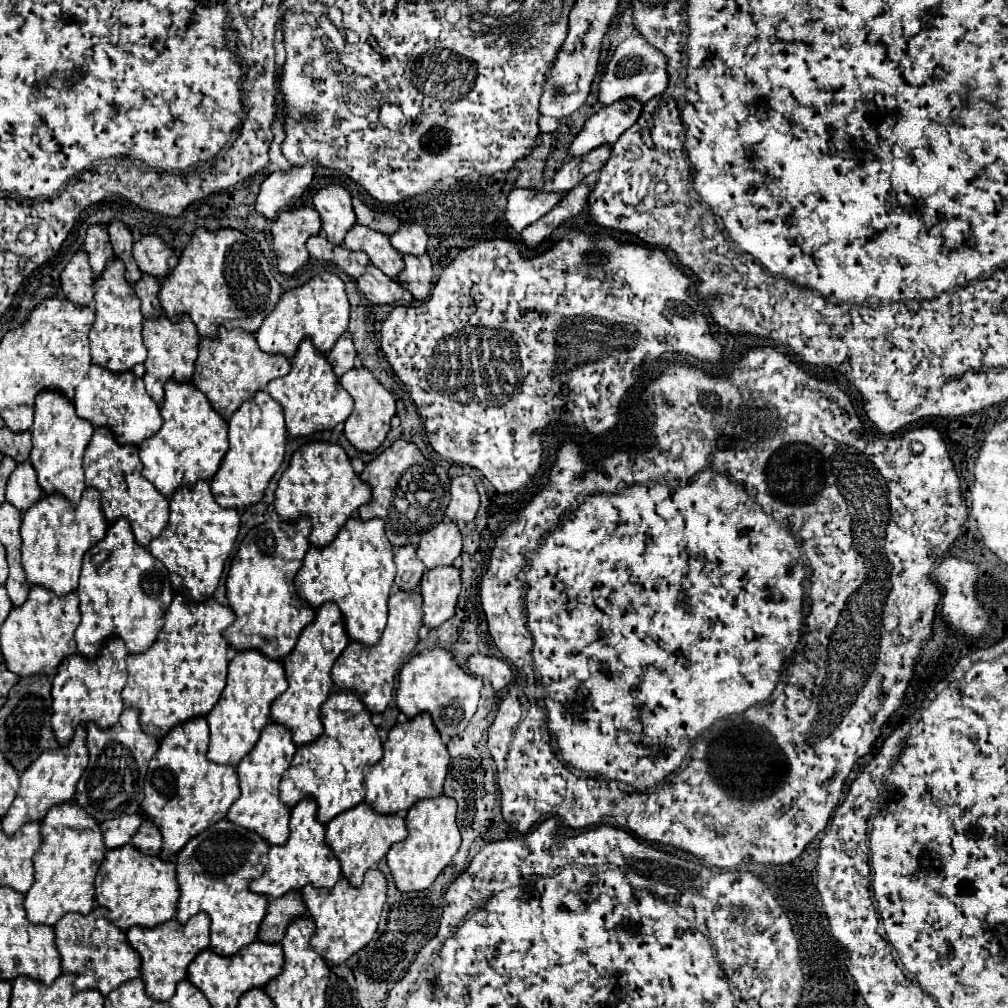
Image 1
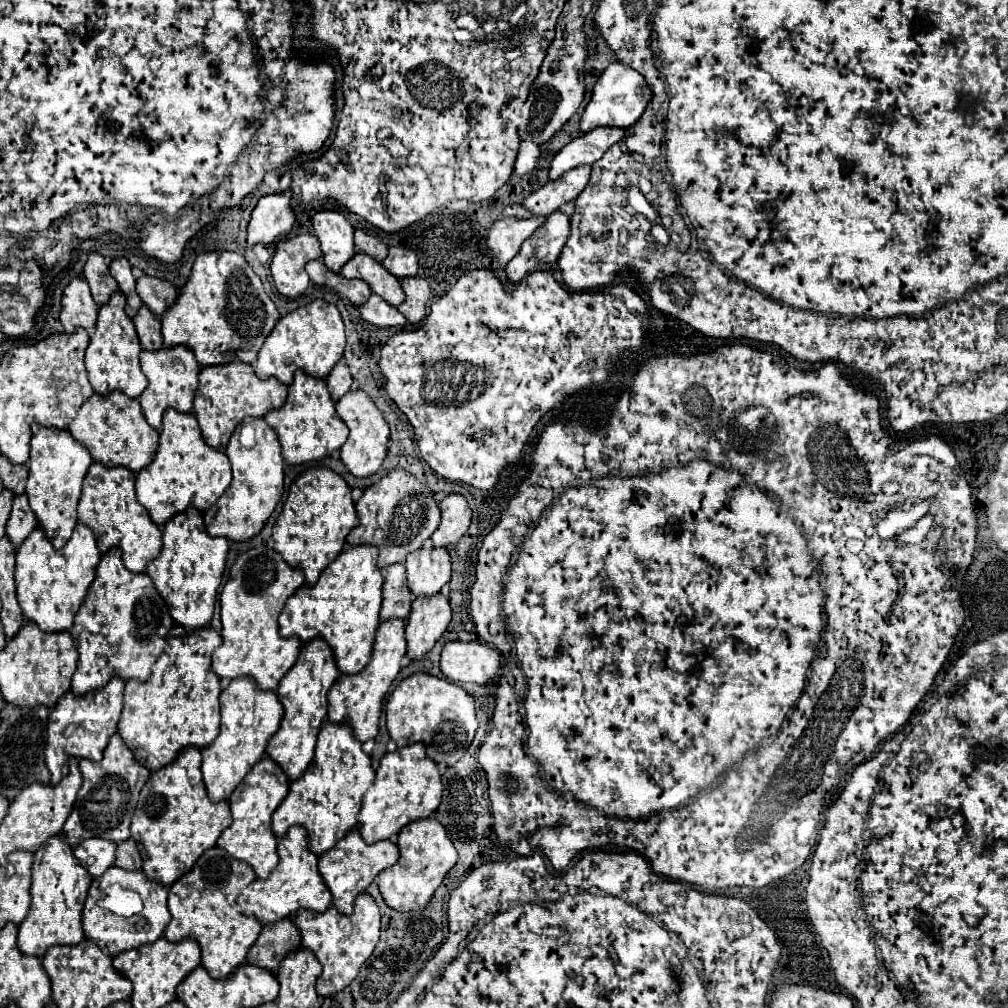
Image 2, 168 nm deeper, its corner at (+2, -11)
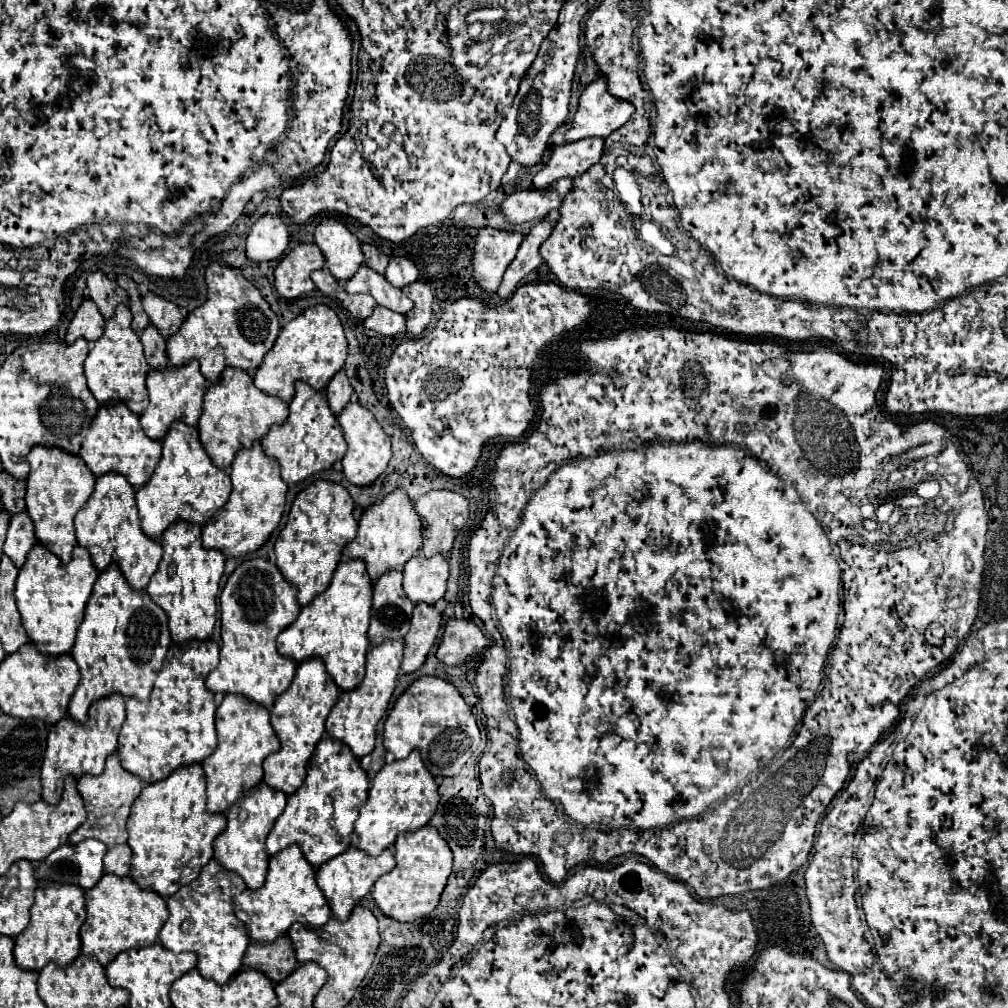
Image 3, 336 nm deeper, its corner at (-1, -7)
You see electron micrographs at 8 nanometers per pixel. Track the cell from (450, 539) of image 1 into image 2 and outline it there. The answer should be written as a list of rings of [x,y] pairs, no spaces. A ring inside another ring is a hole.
[[[421,548],[409,554],[405,566],[409,588],[415,596],[437,594],[451,580],[451,556],[447,548]]]

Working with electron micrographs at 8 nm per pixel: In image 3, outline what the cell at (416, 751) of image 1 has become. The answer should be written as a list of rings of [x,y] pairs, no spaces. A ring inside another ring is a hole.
[[[412,752],[404,760],[396,760],[392,764],[384,764],[382,770],[374,776],[372,786],[368,790],[368,800],[360,808],[360,814],[352,832],[352,846],[378,856],[386,848],[390,848],[400,832],[414,832],[428,824],[428,818],[436,812],[438,806],[438,786],[424,768],[420,760],[420,752]]]

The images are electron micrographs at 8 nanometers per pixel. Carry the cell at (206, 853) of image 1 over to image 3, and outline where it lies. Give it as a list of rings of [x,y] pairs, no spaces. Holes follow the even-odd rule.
[[[210,860],[208,866],[200,872],[196,882],[180,888],[168,904],[168,920],[158,934],[158,942],[166,950],[190,950],[198,954],[196,968],[204,978],[214,980],[216,984],[226,984],[242,966],[242,956],[248,948],[248,938],[244,938],[244,926],[236,922],[232,914],[232,898],[246,890],[244,880],[230,870],[224,870],[216,860]],[[228,880],[228,886],[222,882]]]

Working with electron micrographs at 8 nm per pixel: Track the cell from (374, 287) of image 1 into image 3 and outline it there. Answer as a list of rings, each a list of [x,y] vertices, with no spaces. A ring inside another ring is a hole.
[[[376,306],[372,318],[364,320],[364,326],[368,330],[374,330],[380,336],[390,336],[390,338],[406,334],[406,330],[404,330],[404,316],[392,314],[390,310],[384,310],[380,306]]]

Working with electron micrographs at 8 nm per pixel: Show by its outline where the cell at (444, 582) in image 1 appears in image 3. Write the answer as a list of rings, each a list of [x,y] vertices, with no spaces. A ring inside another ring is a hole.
[[[416,604],[410,630],[404,638],[404,660],[400,666],[402,674],[412,674],[424,664],[426,654],[438,636],[440,620],[442,618],[434,606]]]

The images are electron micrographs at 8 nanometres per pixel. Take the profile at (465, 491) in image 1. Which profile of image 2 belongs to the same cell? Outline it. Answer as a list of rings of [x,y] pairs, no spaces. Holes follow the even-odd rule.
[[[449,494],[439,502],[441,506],[441,524],[433,532],[433,546],[451,546],[457,544],[459,538],[471,526],[471,508],[463,494]]]

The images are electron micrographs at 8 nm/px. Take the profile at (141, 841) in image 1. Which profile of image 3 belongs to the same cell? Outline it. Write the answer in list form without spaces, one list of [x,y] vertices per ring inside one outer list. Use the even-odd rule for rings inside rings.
[[[128,844],[108,848],[108,854],[104,856],[104,872],[116,874],[116,876],[128,876],[128,862],[132,860],[132,854],[128,850]]]

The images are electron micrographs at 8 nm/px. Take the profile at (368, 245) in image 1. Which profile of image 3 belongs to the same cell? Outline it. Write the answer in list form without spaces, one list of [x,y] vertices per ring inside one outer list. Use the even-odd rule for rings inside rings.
[[[362,266],[358,274],[354,274],[352,280],[344,284],[344,290],[348,294],[370,294],[378,306],[384,306],[402,316],[414,308],[412,300],[406,298],[400,288],[394,288],[390,282],[386,282],[382,274],[376,274],[374,270],[368,270],[366,266]]]

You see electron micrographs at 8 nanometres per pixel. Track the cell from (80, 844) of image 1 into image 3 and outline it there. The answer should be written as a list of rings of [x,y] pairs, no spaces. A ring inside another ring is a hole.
[[[38,886],[32,918],[26,930],[14,938],[14,962],[22,970],[42,970],[48,962],[68,966],[80,954],[80,926],[86,918],[84,892],[78,886]]]

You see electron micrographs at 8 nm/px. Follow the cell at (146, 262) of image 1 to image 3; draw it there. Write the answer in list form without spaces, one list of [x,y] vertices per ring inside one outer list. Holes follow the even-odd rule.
[[[148,294],[142,298],[142,304],[144,304],[144,312],[148,314],[150,322],[158,328],[160,334],[164,334],[164,338],[170,338],[172,334],[176,334],[184,322],[184,316],[180,314],[178,306],[160,298],[160,296],[154,296],[154,294]]]

